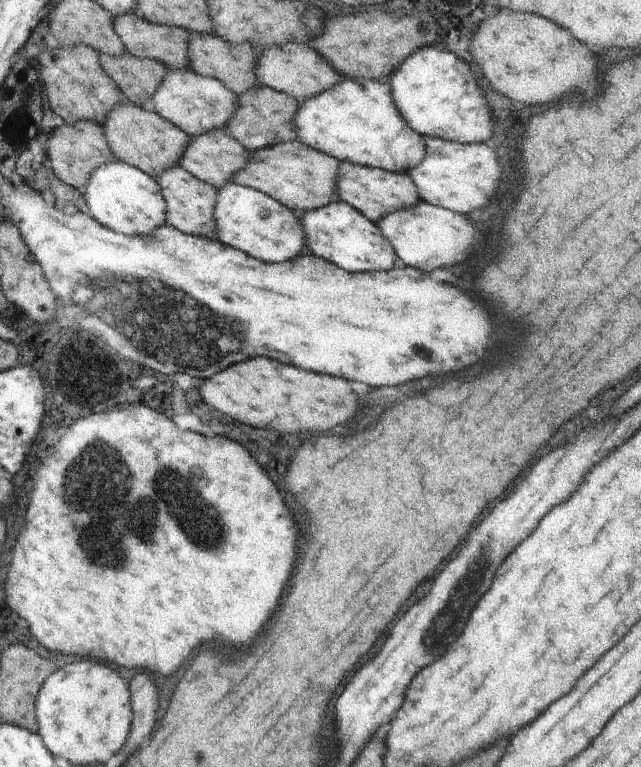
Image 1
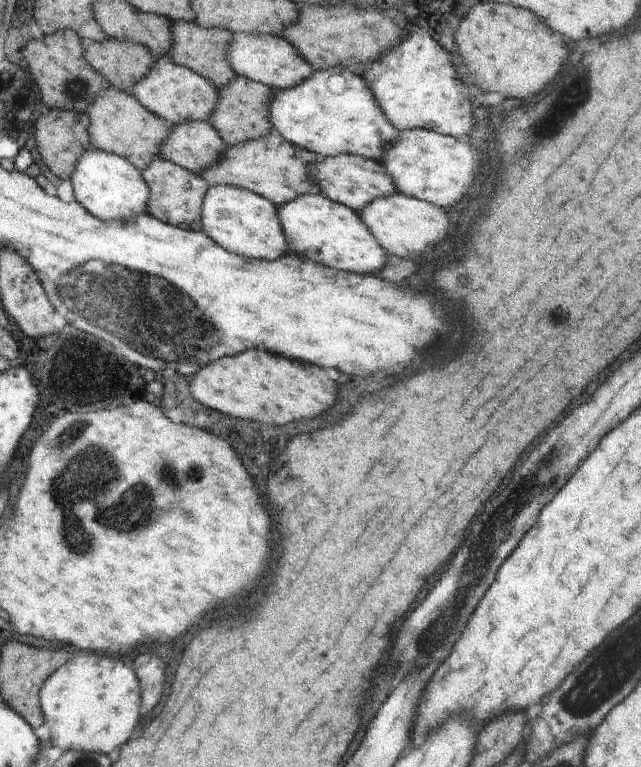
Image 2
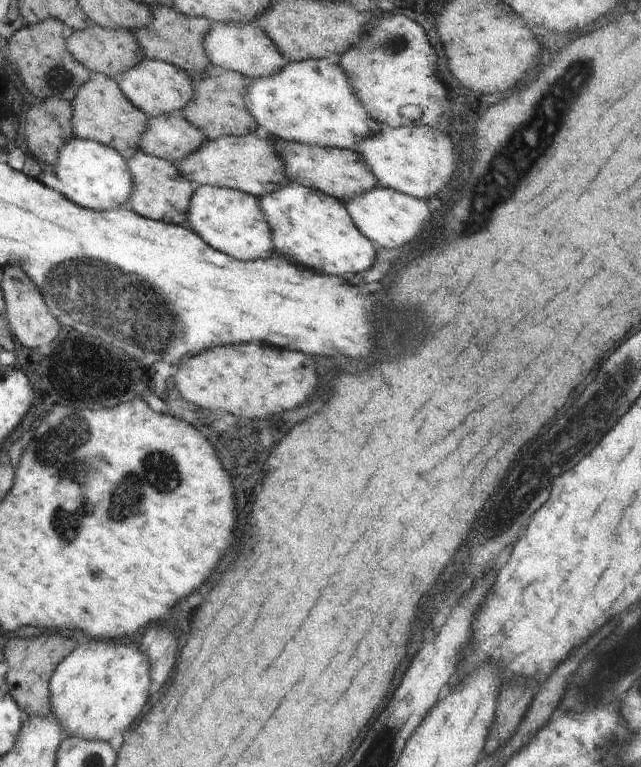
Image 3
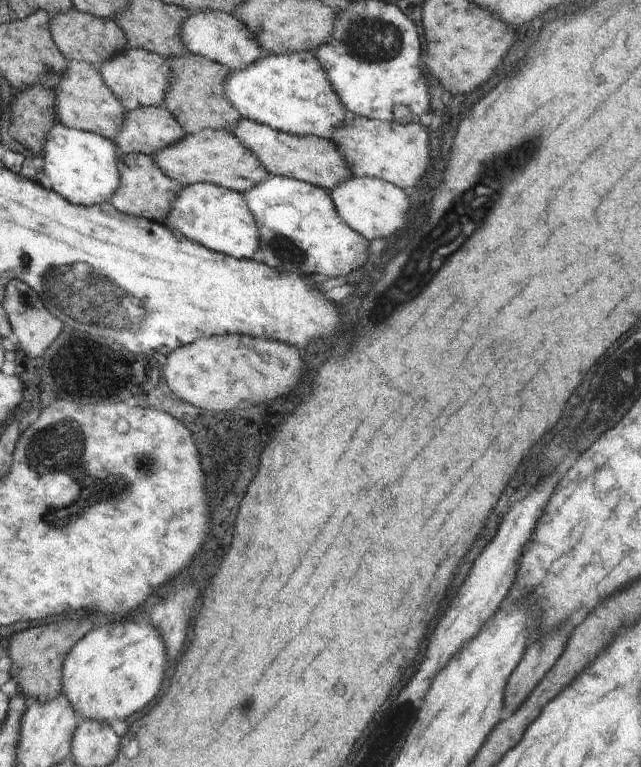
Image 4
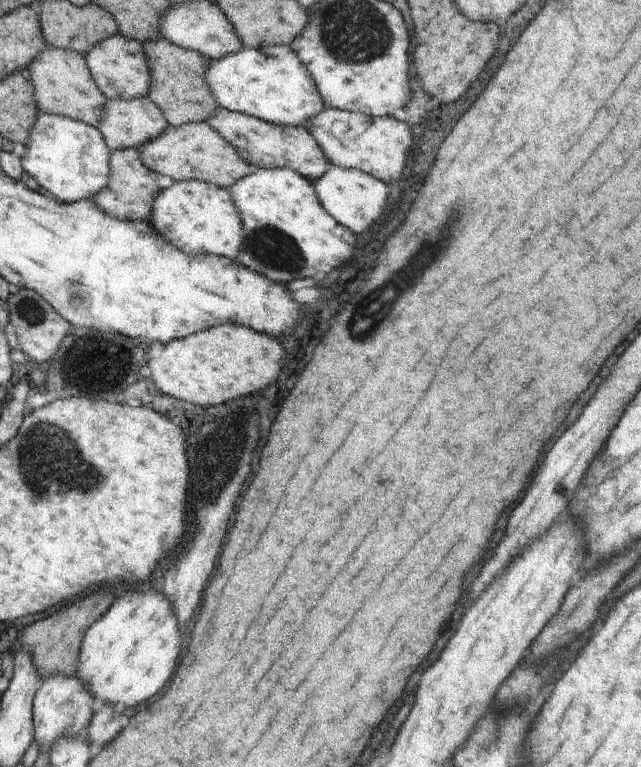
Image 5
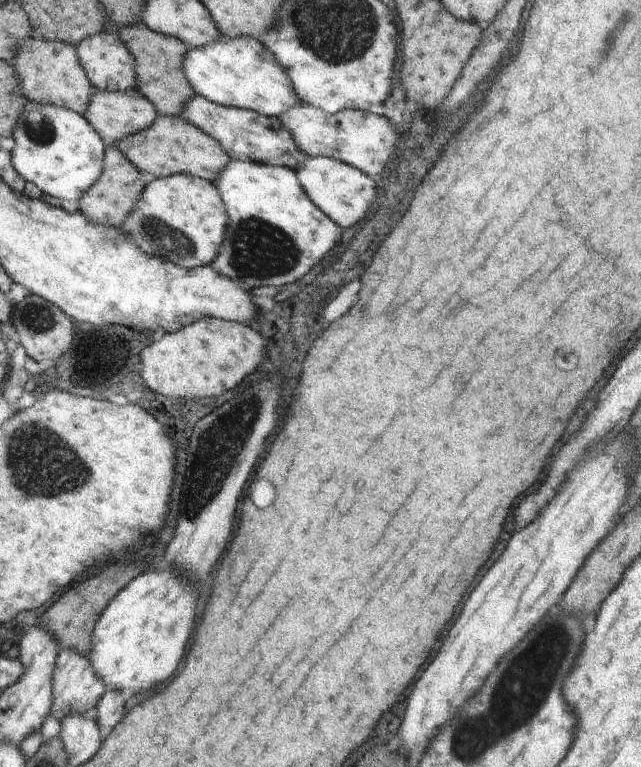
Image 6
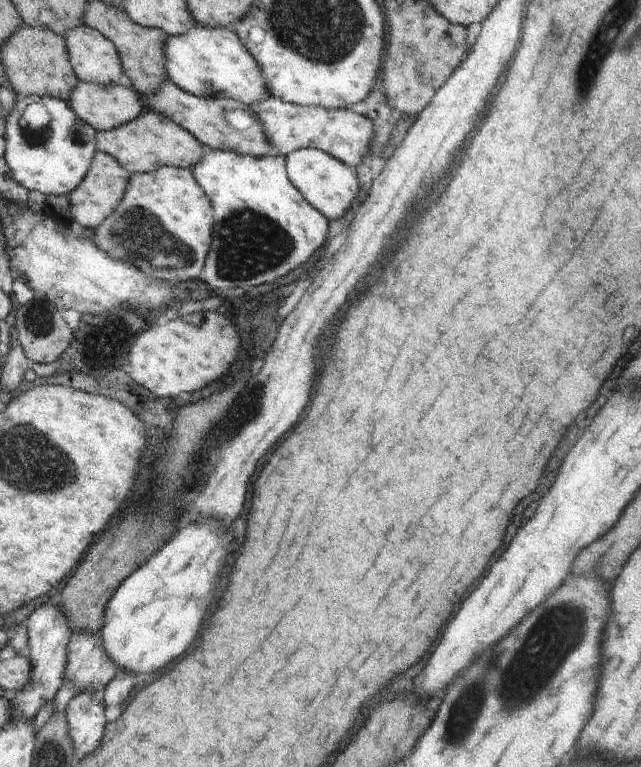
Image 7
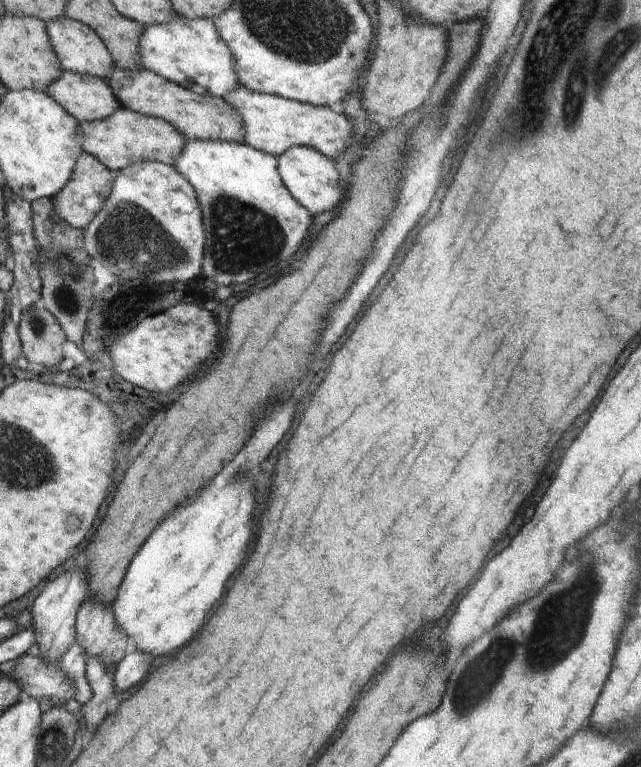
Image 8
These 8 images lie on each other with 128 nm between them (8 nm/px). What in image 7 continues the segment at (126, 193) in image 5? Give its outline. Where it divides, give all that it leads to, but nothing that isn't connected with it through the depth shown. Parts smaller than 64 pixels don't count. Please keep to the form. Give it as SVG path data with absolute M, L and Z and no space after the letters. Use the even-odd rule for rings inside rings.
M97 151L88 169L88 178L84 177L84 186L76 190L76 194L69 193L68 200L73 220L82 228L98 228L114 210L118 209L120 201L127 193L128 181L131 180L131 172L126 170L112 155Z

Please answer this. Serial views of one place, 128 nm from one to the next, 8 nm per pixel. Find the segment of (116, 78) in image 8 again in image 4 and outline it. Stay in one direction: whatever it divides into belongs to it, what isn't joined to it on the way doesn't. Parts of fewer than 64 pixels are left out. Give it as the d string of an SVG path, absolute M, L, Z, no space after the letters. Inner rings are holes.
M241 118L231 132L260 159L270 175L304 181L329 192L353 176L348 161L345 161L345 156L332 140L314 135L299 137L244 118Z

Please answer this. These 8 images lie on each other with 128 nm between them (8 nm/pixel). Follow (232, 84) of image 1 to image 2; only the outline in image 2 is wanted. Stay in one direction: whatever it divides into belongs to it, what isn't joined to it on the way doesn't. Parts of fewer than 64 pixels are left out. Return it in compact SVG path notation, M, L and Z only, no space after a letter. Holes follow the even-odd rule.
M174 21L171 26L173 32L173 43L168 57L177 65L189 68L213 82L222 89L230 84L237 74L230 66L228 53L229 46L235 38L234 34L222 27L203 27L195 21Z

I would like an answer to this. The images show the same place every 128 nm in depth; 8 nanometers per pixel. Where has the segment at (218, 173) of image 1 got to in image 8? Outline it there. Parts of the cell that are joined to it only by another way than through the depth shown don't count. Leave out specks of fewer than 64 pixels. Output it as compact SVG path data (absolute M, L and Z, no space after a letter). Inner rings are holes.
M64 71L47 91L80 123L101 121L122 107L111 86L100 77Z

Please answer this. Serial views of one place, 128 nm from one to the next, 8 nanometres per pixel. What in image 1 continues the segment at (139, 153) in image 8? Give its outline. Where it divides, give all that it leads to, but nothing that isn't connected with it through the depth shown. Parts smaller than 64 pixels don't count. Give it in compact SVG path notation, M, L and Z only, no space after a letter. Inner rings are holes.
M299 140L276 143L275 145L270 145L254 152L247 166L235 174L232 182L263 192L276 199L280 204L293 210L297 215L300 215L301 213L307 213L308 211L322 208L331 202L340 200L337 192L340 163L341 161L337 158L310 148Z

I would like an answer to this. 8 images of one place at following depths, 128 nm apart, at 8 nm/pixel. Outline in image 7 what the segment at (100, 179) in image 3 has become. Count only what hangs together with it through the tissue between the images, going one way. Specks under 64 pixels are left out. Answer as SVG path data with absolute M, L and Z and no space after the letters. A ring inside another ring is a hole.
M19 95L15 109L7 118L4 134L4 160L10 167L11 175L26 190L68 196L82 181L98 151L97 130L79 117L62 99L39 97L38 95Z

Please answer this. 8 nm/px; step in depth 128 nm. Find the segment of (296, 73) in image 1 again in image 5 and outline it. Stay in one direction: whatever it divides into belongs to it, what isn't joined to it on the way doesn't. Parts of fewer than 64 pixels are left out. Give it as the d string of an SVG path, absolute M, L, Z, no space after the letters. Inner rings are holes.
M190 1L173 4L161 17L159 25L160 32L168 41L179 47L195 50L212 61L237 53L243 47L233 24L225 17L216 2Z

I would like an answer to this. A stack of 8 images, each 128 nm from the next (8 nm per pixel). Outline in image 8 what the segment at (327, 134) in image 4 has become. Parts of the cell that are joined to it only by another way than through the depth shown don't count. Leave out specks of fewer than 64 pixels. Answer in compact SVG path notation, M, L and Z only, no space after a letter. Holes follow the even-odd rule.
M174 14L164 25L148 25L140 39L139 51L140 68L152 71L196 94L210 93L223 97L242 87L232 51L221 40L212 19L190 20Z

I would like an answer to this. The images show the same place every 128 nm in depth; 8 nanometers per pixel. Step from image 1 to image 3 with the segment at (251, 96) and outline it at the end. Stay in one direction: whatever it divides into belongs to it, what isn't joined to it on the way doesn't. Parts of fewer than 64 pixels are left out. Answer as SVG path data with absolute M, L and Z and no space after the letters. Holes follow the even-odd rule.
M212 65L202 75L195 75L194 80L195 97L181 114L204 133L206 140L215 141L226 135L261 133L259 124L245 105L245 91L252 80L250 77Z

